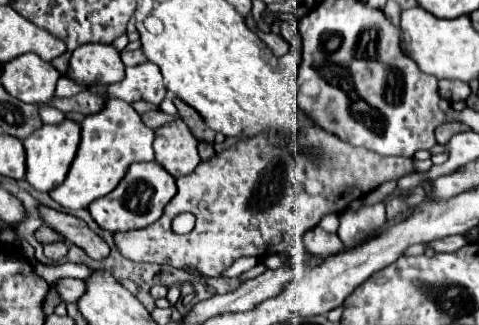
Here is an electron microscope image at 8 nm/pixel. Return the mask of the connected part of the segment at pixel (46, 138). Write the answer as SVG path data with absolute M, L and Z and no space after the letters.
M63 120L61 124L41 126L37 132L33 132L31 136L27 136L23 140L23 146L27 152L27 176L25 176L25 180L35 190L41 190L41 192L51 192L53 188L57 188L65 180L65 176L71 168L71 162L77 154L79 142L81 142L81 126L73 120Z

